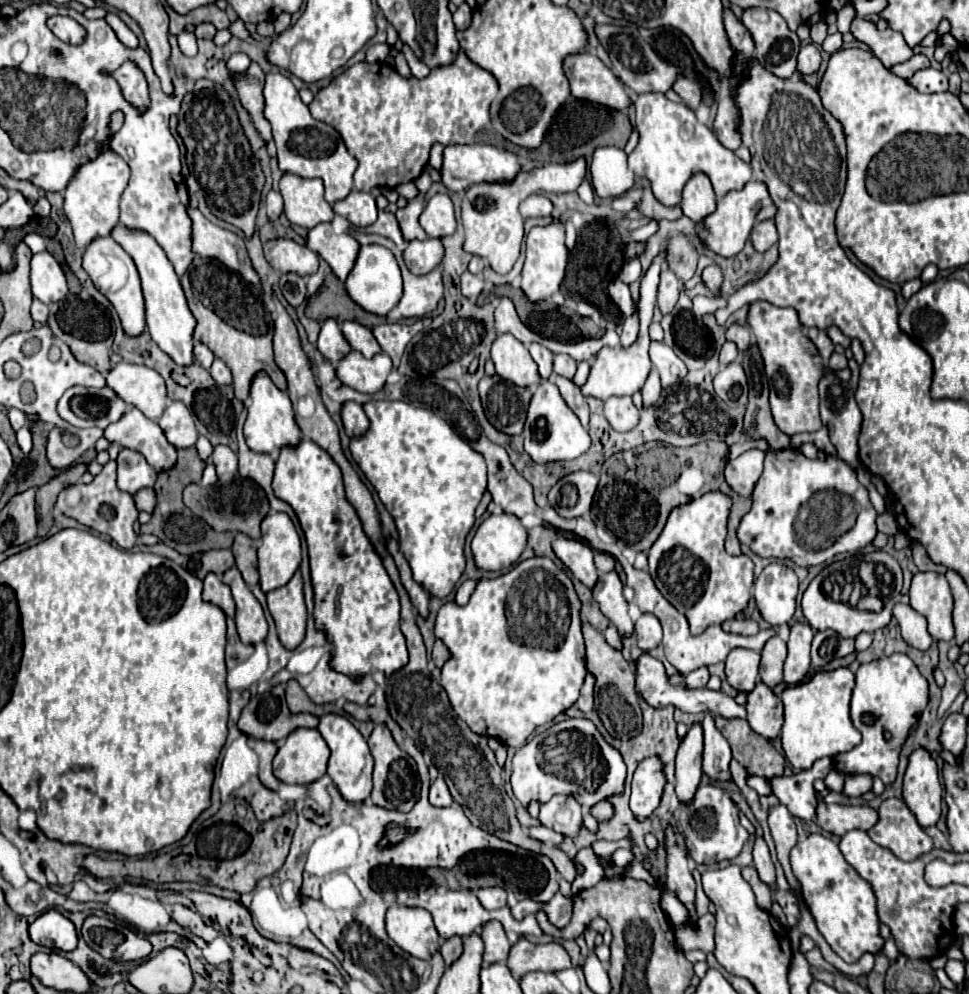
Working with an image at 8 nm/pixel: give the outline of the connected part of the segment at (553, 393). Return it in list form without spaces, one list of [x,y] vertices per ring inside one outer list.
[[[550,380],[542,382],[530,400],[528,418],[524,424],[522,438],[524,438],[524,450],[538,464],[556,462],[556,460],[574,460],[590,448],[588,432],[580,424],[578,416],[574,416],[574,412],[562,400],[558,386],[552,384]]]

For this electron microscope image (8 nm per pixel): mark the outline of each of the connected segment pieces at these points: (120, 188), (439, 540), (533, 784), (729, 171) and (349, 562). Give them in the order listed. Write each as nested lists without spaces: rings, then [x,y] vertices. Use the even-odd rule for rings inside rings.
[[[106,148],[100,150],[98,158],[78,168],[74,180],[64,192],[64,212],[72,224],[76,246],[80,250],[86,250],[86,246],[90,246],[90,242],[94,242],[96,238],[110,236],[112,230],[118,226],[118,200],[128,184],[128,176],[130,170],[126,162]]]
[[[370,400],[364,404],[370,420],[362,436],[350,440],[352,458],[374,486],[378,498],[392,514],[398,534],[400,550],[410,568],[416,570],[416,582],[432,596],[446,598],[460,580],[466,566],[464,544],[470,528],[474,526],[474,510],[486,490],[486,464],[478,452],[470,448],[440,416],[424,408],[412,408],[406,402]]]
[[[568,718],[534,736],[518,748],[512,760],[512,790],[524,808],[530,802],[548,802],[556,794],[574,796],[582,806],[590,808],[608,796],[622,796],[626,784],[626,764],[622,754],[612,748],[592,720]]]
[[[640,94],[636,100],[636,128],[640,142],[628,156],[628,166],[636,176],[650,180],[654,196],[666,206],[680,204],[682,188],[692,172],[708,174],[716,198],[730,190],[742,190],[752,180],[752,168],[744,164],[732,150],[724,148],[714,132],[700,124],[686,104],[670,102],[664,94]]]
[[[302,440],[298,448],[284,448],[276,460],[276,472],[272,482],[274,494],[288,502],[304,530],[308,554],[310,554],[310,578],[314,588],[314,624],[320,632],[330,638],[332,644],[332,658],[330,666],[360,682],[370,670],[378,670],[384,676],[392,676],[396,668],[404,668],[408,664],[408,650],[406,638],[400,630],[400,602],[398,594],[390,582],[390,576],[384,568],[382,556],[376,552],[374,544],[366,536],[362,522],[354,510],[354,506],[344,496],[342,474],[338,466],[310,440]]]

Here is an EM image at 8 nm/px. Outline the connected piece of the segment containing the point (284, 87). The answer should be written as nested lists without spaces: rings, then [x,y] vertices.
[[[268,72],[262,96],[264,96],[264,118],[270,122],[272,136],[276,142],[278,168],[282,172],[290,172],[302,178],[322,178],[326,186],[326,200],[330,204],[346,198],[352,192],[354,186],[352,174],[358,162],[346,150],[340,134],[310,114],[308,106],[298,96],[298,90],[284,74]]]

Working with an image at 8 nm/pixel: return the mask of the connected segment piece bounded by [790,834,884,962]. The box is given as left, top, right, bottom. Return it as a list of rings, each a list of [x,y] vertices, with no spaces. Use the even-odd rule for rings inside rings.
[[[812,834],[792,848],[790,864],[818,930],[842,960],[854,962],[864,952],[876,954],[882,948],[884,940],[878,936],[880,922],[876,916],[876,898],[872,888],[844,860],[838,844],[834,844],[830,838],[824,838],[822,834]]]

